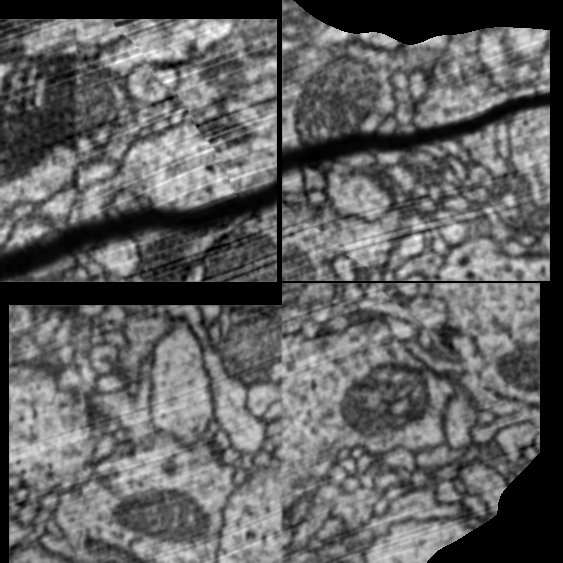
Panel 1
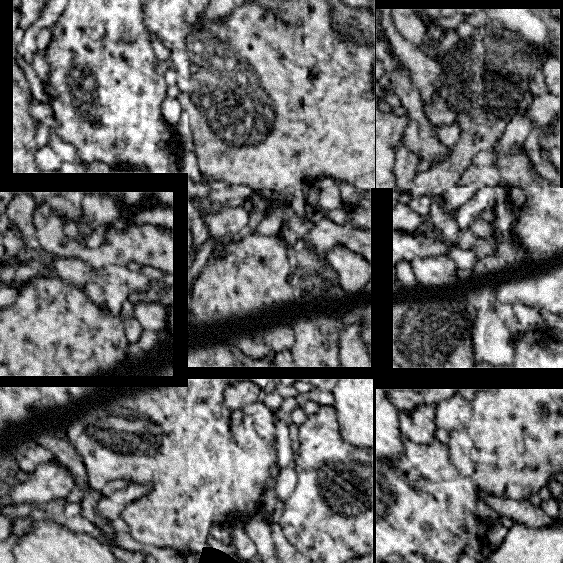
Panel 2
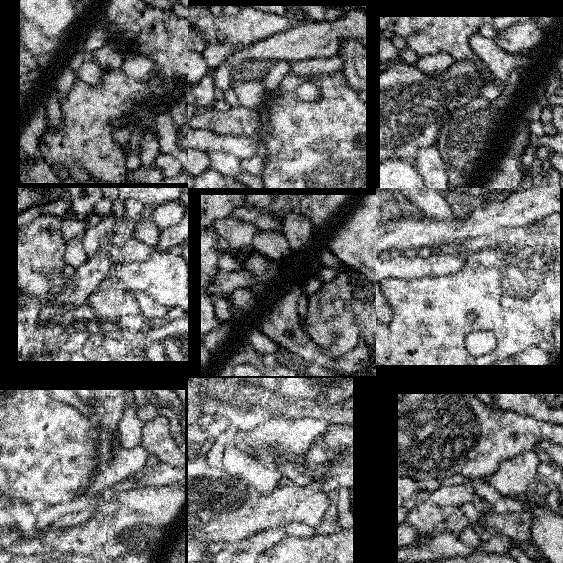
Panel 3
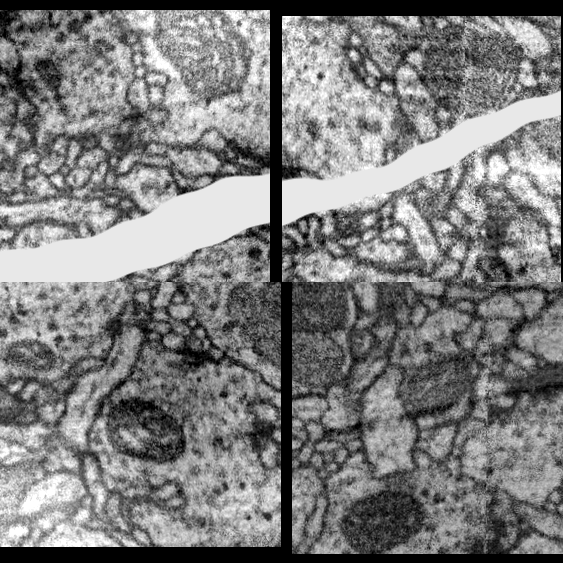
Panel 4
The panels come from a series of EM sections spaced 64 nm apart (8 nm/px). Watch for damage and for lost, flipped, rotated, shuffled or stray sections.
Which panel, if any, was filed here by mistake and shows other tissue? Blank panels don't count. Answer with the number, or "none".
none

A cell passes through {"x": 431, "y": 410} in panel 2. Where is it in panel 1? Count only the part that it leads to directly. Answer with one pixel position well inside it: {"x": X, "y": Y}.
{"x": 133, "y": 412}

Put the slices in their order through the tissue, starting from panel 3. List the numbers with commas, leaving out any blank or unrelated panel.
3, 1, 4, 2

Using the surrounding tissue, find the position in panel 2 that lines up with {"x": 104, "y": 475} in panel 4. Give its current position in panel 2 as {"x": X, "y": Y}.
{"x": 86, "y": 472}

